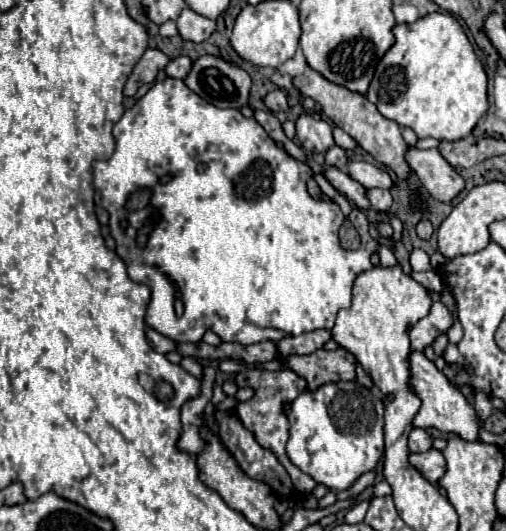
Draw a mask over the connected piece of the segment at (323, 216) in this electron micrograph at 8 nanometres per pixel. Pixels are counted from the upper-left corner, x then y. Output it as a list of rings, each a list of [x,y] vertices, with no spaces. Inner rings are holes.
[[[165,78],[161,82],[155,82],[147,94],[143,98],[139,98],[135,102],[133,108],[125,110],[123,118],[115,124],[113,128],[113,136],[117,140],[117,148],[115,154],[105,160],[105,162],[93,162],[93,186],[95,186],[95,198],[97,204],[103,206],[109,216],[109,228],[111,228],[111,236],[117,242],[117,256],[127,264],[127,272],[129,278],[135,280],[137,284],[145,284],[151,290],[151,300],[147,304],[147,312],[145,312],[145,324],[151,326],[153,330],[161,332],[163,336],[171,338],[175,342],[199,342],[206,330],[203,330],[203,320],[207,314],[217,314],[219,322],[225,322],[233,328],[241,328],[241,326],[259,326],[259,328],[275,328],[275,330],[283,330],[285,334],[291,336],[299,336],[303,332],[311,332],[317,328],[327,328],[331,330],[337,312],[341,308],[349,306],[349,294],[351,294],[351,284],[355,282],[355,276],[363,270],[373,268],[371,264],[371,254],[377,252],[377,240],[369,236],[367,232],[367,218],[359,208],[353,208],[349,214],[351,224],[357,228],[359,238],[361,238],[361,246],[353,252],[347,252],[339,246],[339,238],[337,238],[337,230],[343,224],[345,216],[341,212],[341,208],[335,202],[317,202],[309,196],[305,182],[311,178],[311,168],[305,162],[299,162],[291,156],[287,156],[269,136],[267,132],[253,120],[253,118],[245,118],[239,110],[235,108],[217,108],[209,102],[205,102],[203,98],[199,98],[195,92],[191,92],[183,80],[177,78]],[[139,186],[149,186],[153,196],[147,208],[137,210],[137,212],[127,212],[125,210],[125,200],[139,190]],[[121,218],[129,220],[129,228],[123,232],[123,228],[119,226]],[[153,222],[147,246],[139,250],[137,246],[137,232],[141,226],[147,226]]]

